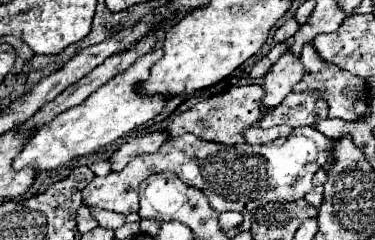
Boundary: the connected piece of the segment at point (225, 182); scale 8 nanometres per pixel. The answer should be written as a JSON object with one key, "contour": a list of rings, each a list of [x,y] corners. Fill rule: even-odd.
{"contour":[[[296,128],[288,138],[280,138],[268,144],[218,144],[204,142],[192,134],[182,134],[180,138],[170,138],[158,152],[136,156],[122,172],[110,172],[100,178],[94,176],[82,190],[82,200],[90,208],[112,210],[120,214],[138,212],[138,186],[152,174],[172,172],[186,186],[200,188],[210,206],[216,212],[252,212],[268,202],[296,202],[312,190],[312,178],[316,170],[332,164],[332,140],[324,138],[316,128]]]}

